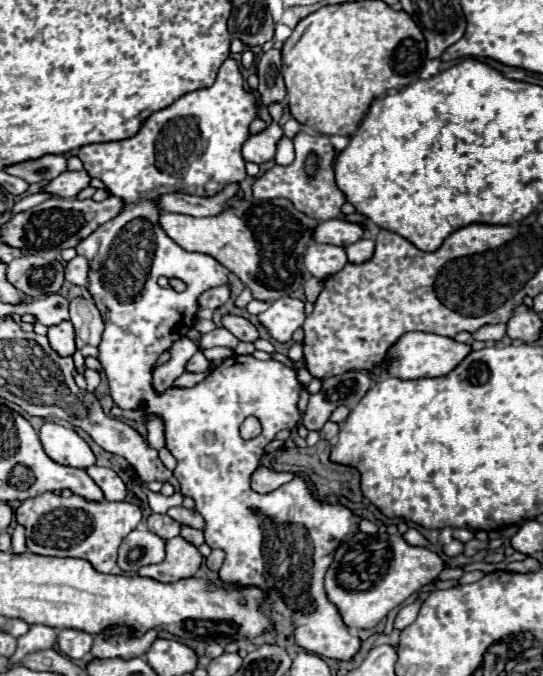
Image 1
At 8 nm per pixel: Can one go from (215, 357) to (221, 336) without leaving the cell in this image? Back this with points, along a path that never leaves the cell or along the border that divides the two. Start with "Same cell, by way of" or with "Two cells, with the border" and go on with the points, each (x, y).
Two cells, with the border (201, 350), (207, 348), (222, 347), (229, 348), (230, 350), (232, 350), (232, 352), (234, 352)

